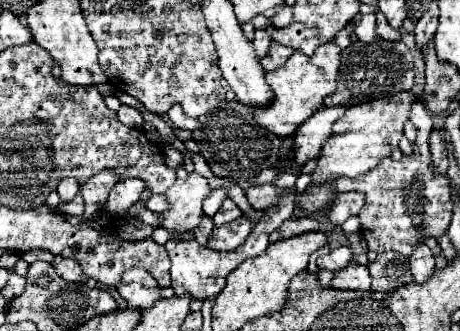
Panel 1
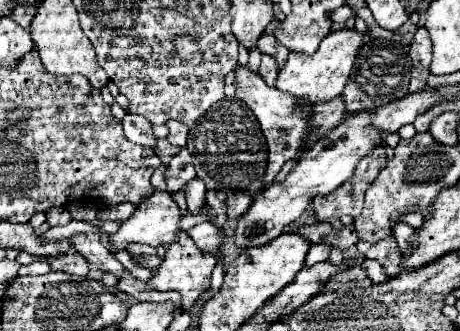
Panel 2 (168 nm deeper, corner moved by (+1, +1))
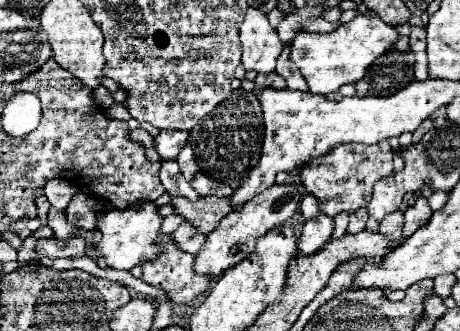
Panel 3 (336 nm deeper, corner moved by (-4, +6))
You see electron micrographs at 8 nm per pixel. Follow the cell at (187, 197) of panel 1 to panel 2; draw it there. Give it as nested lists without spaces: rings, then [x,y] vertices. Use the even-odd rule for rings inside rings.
[[[154,191],[152,197],[140,201],[136,213],[122,223],[120,231],[110,235],[116,249],[126,249],[128,243],[148,243],[152,247],[168,245],[176,239],[184,211],[178,207],[170,191]]]

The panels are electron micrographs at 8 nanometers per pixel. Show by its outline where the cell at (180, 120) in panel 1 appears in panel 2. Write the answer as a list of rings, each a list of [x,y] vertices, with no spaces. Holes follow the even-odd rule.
[[[166,121],[166,127],[170,129],[170,133],[168,133],[168,141],[170,141],[172,145],[180,145],[180,147],[184,147],[184,145],[186,145],[188,127],[182,125],[180,121]]]

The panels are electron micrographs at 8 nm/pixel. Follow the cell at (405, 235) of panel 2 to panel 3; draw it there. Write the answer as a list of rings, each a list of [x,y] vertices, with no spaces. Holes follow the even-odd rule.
[[[419,196],[417,202],[413,206],[409,206],[407,212],[405,212],[405,228],[403,228],[403,232],[407,234],[407,232],[419,230],[421,226],[425,226],[425,222],[429,222],[431,214],[433,214],[433,210],[429,208],[427,198]]]

